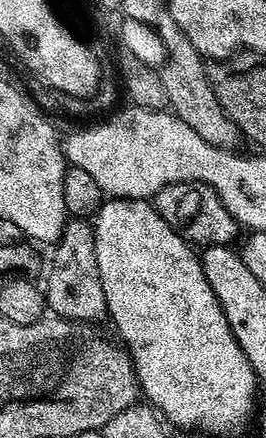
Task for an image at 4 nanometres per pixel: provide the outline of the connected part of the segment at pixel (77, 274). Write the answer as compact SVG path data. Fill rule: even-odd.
M70 218L53 250L54 263L50 266L50 275L44 281L49 313L73 322L101 323L101 318L107 317L106 297L104 284L100 280L100 268L96 264L93 225L85 218Z

